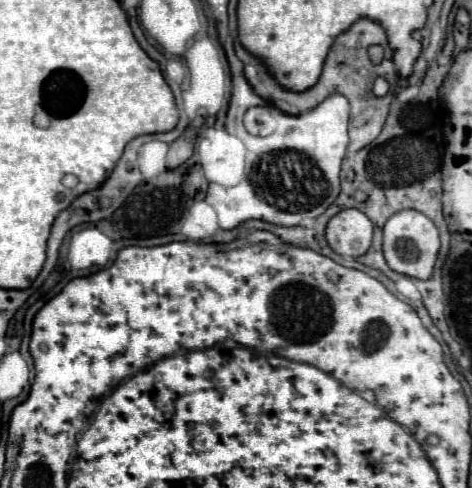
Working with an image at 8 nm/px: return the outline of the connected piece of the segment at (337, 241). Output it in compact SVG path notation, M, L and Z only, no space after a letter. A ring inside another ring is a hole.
M343 209L327 225L327 243L343 257L361 257L373 239L373 225L359 209Z

